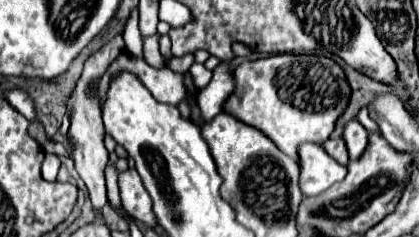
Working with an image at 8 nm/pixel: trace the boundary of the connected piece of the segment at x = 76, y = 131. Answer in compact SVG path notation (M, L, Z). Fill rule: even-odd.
M117 34L115 38L111 38L105 46L101 46L95 54L91 54L87 60L85 60L85 68L81 72L81 76L77 78L67 102L65 102L65 108L71 112L71 126L69 126L69 132L67 132L67 140L69 140L69 146L71 146L71 156L73 156L73 162L75 162L75 168L81 176L81 180L85 182L87 190L89 190L89 198L93 208L95 210L101 210L103 204L107 204L107 190L105 190L105 166L109 162L109 154L107 154L107 148L103 144L103 138L105 138L105 130L103 130L103 120L101 120L101 108L99 108L99 94L97 94L97 82L99 78L107 72L109 64L125 50L125 42L123 42L123 36Z

